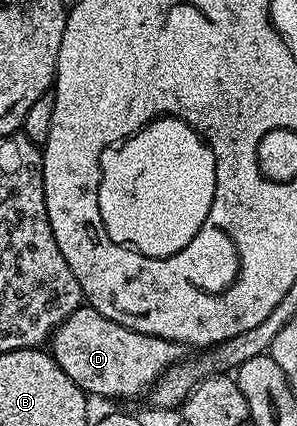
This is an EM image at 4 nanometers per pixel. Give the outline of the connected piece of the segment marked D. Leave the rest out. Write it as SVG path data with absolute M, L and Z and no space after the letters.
M76 308L55 329L51 337L51 355L62 370L90 397L106 396L109 400L129 400L156 385L157 379L171 365L187 356L186 345L151 334L139 334L127 326L119 326L99 310Z

